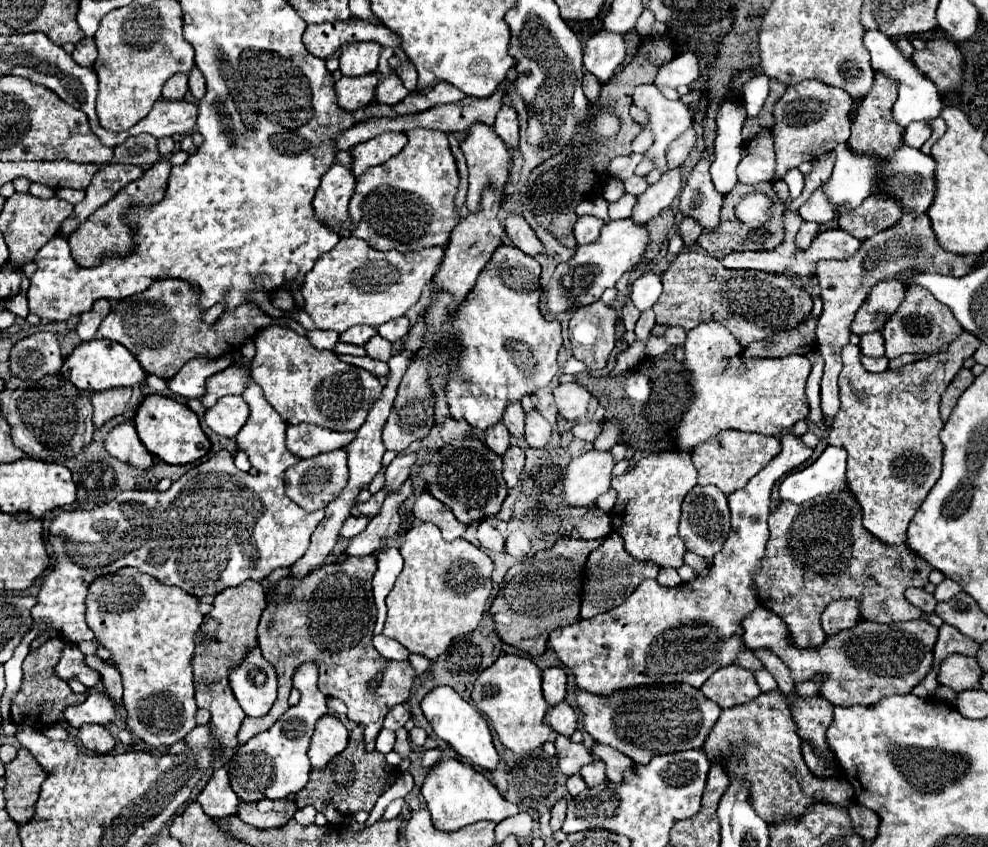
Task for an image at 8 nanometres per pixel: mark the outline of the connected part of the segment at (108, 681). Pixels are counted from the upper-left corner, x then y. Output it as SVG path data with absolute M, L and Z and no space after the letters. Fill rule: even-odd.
M96 654L86 656L84 662L86 662L90 668L94 668L94 670L98 670L98 672L102 674L104 692L110 694L110 698L112 698L116 704L122 704L122 690L124 690L124 688L122 688L120 672L118 672L114 666L110 666L110 664L106 664L104 660L100 660Z

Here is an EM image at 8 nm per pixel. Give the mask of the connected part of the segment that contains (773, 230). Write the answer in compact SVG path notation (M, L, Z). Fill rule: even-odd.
M738 182L736 188L724 196L722 226L718 230L712 230L712 232L702 232L700 238L698 238L698 246L702 246L708 252L746 252L746 250L760 252L760 250L774 250L776 246L780 246L784 242L784 222L782 222L784 210L786 210L786 206L784 206L784 202L778 200L773 190L772 182L761 182L756 185ZM757 191L764 192L773 201L770 207L770 222L766 226L758 228L758 230L746 230L746 226L738 226L738 222L734 222L734 202L738 202L738 198L742 198L742 194L750 194L750 192Z

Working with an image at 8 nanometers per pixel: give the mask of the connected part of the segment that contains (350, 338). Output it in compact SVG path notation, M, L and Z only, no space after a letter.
M354 326L354 328L340 334L340 342L364 346L374 334L376 334L376 328L372 328L372 326Z

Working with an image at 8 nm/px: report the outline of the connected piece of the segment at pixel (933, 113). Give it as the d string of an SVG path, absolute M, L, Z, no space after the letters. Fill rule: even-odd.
M872 30L872 32L864 34L864 44L872 54L872 70L882 72L884 76L888 76L890 80L894 80L898 84L898 100L896 100L896 104L892 108L892 114L894 114L894 120L900 126L908 126L914 120L932 120L932 118L940 116L940 112L944 108L944 102L942 102L942 96L936 90L934 82L930 82L930 78L926 74L922 74L914 66L914 62L910 58L906 58L898 50L898 46L896 46L896 42L892 38L884 36L878 30ZM906 94L912 94L912 100L906 100Z

